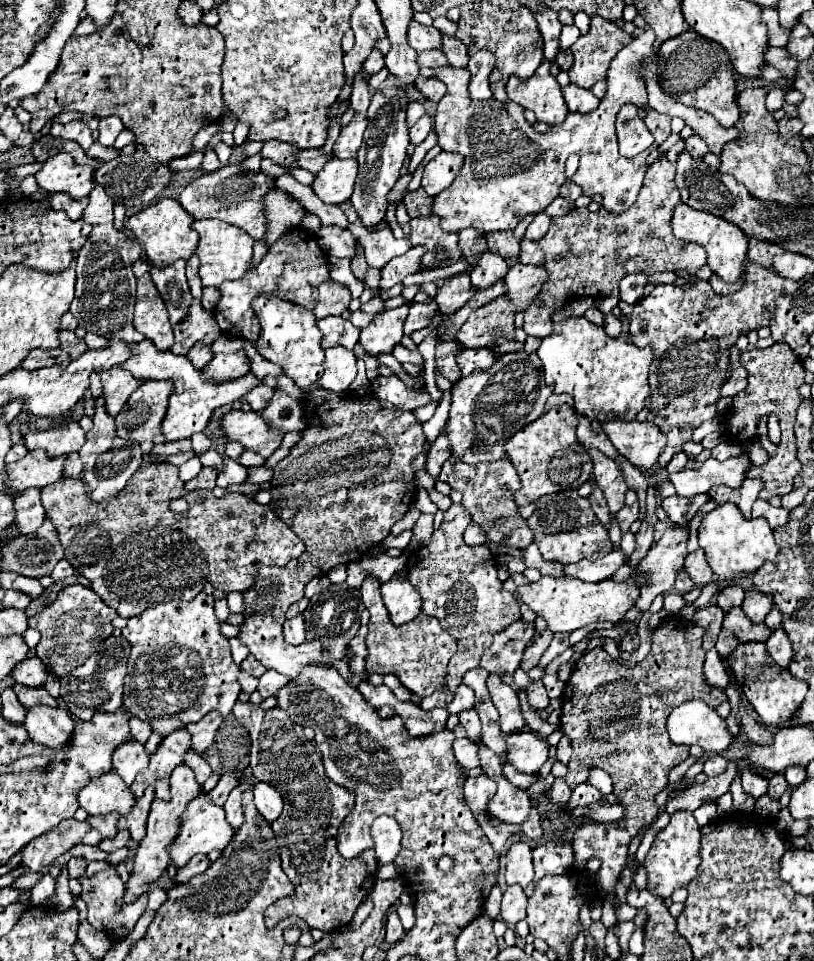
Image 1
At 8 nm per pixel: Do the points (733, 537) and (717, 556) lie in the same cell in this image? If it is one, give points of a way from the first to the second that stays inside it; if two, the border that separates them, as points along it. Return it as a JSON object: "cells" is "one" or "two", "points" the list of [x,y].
{"cells":"one","points":[[720,544]]}

